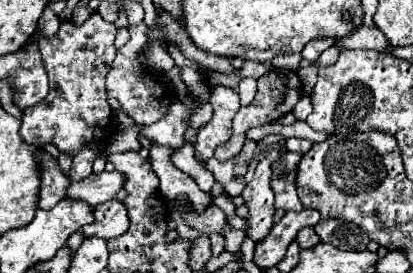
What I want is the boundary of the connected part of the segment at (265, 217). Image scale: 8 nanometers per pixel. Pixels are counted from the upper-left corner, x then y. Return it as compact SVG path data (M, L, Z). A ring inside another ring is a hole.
M285 149L281 151L271 151L259 165L257 165L257 171L255 171L255 177L253 181L245 187L243 191L243 199L247 203L247 209L249 209L249 215L247 215L247 237L251 237L255 243L263 241L271 227L273 227L273 215L275 215L275 197L273 197L273 191L271 191L271 163L275 161L275 157L279 157L279 153L283 153Z

